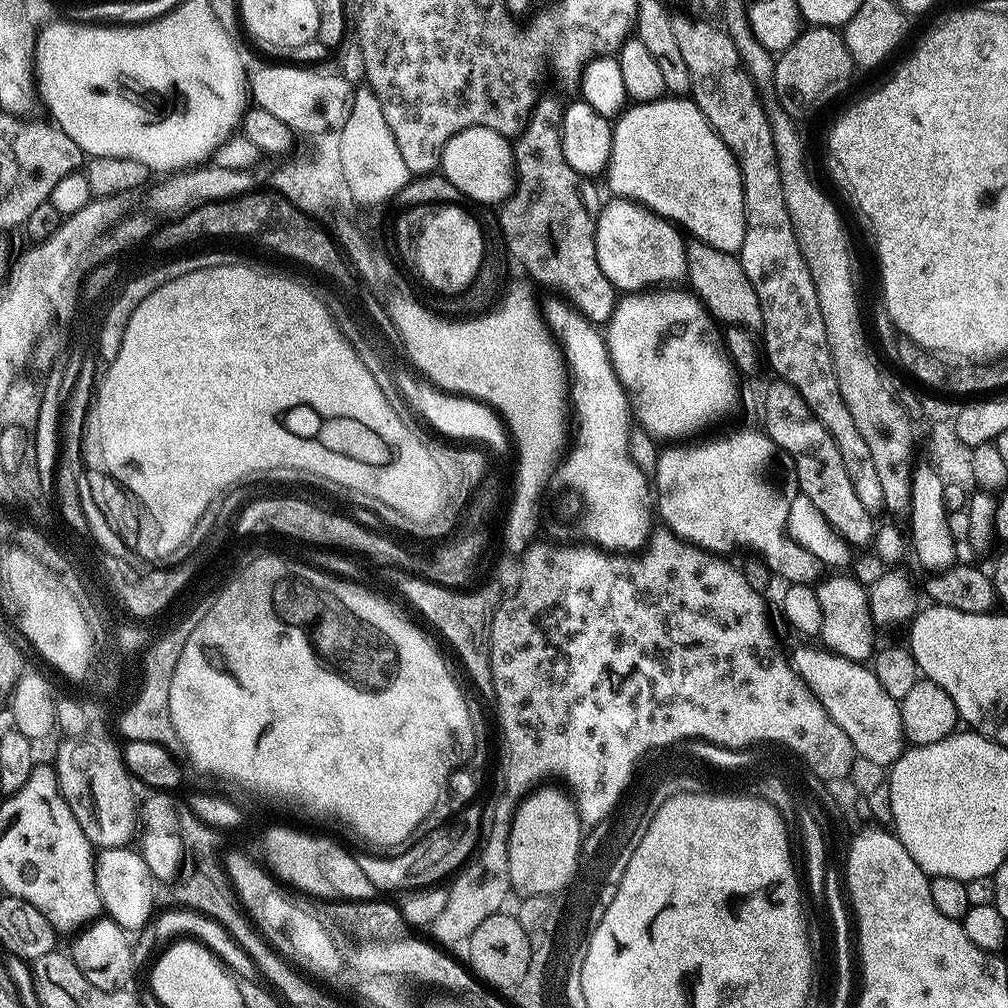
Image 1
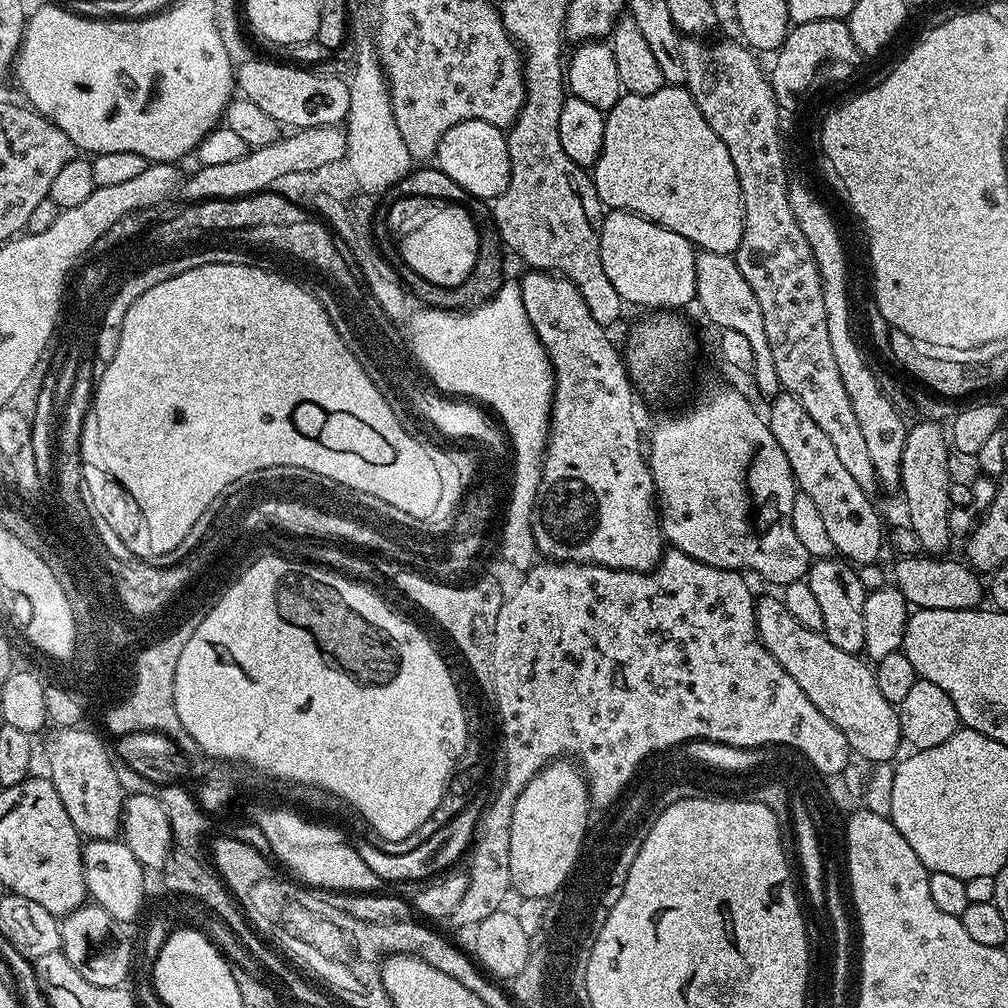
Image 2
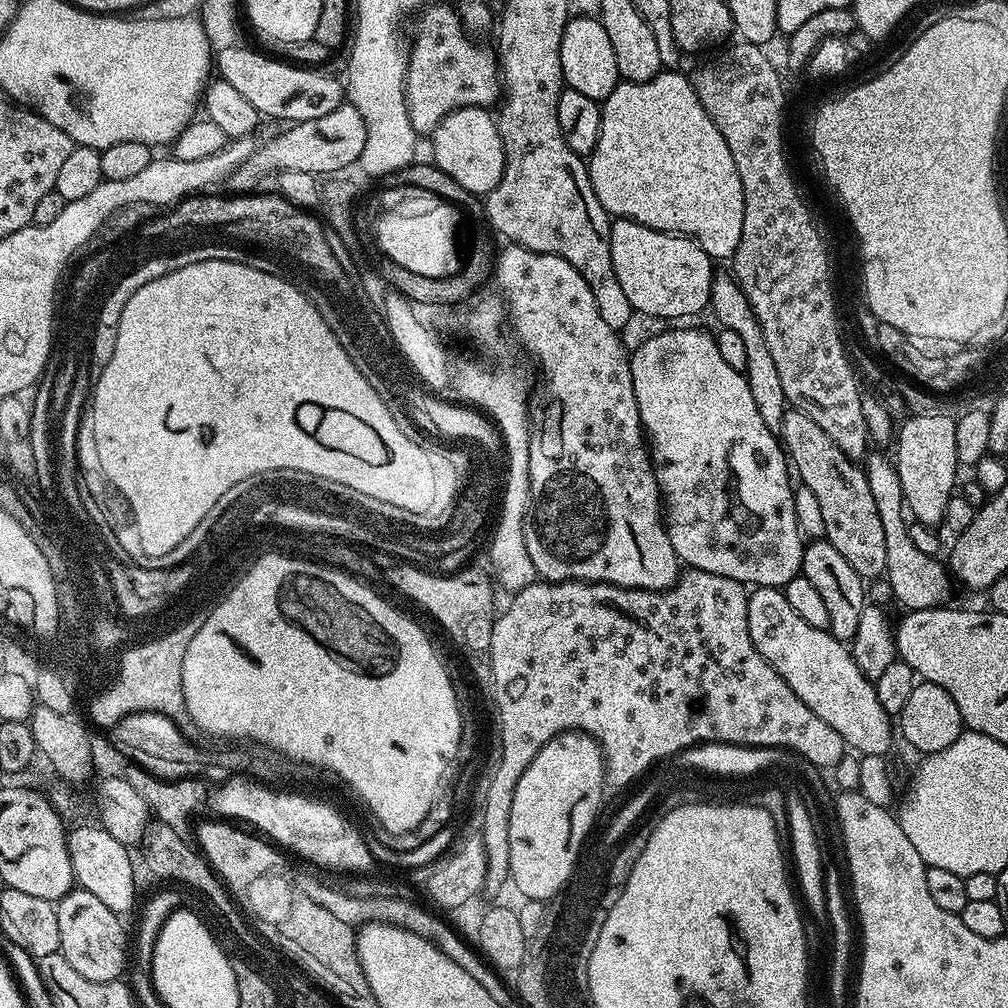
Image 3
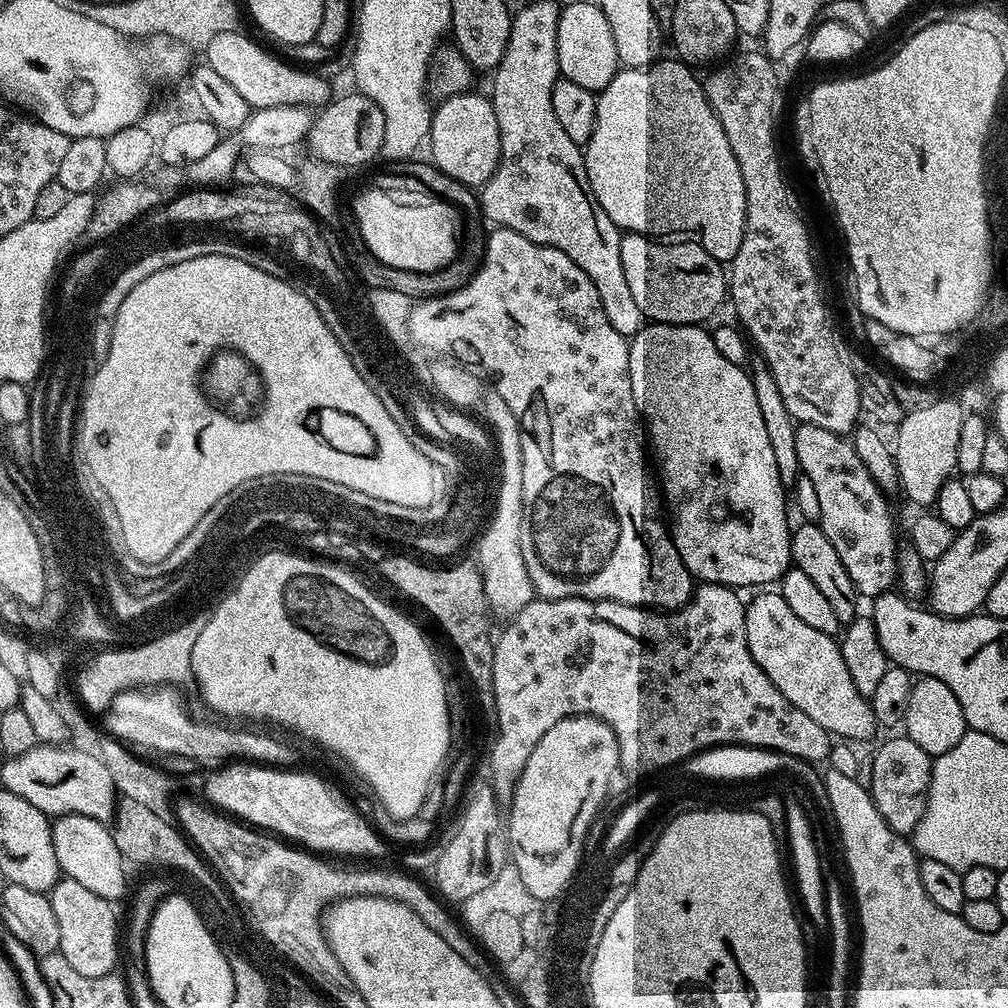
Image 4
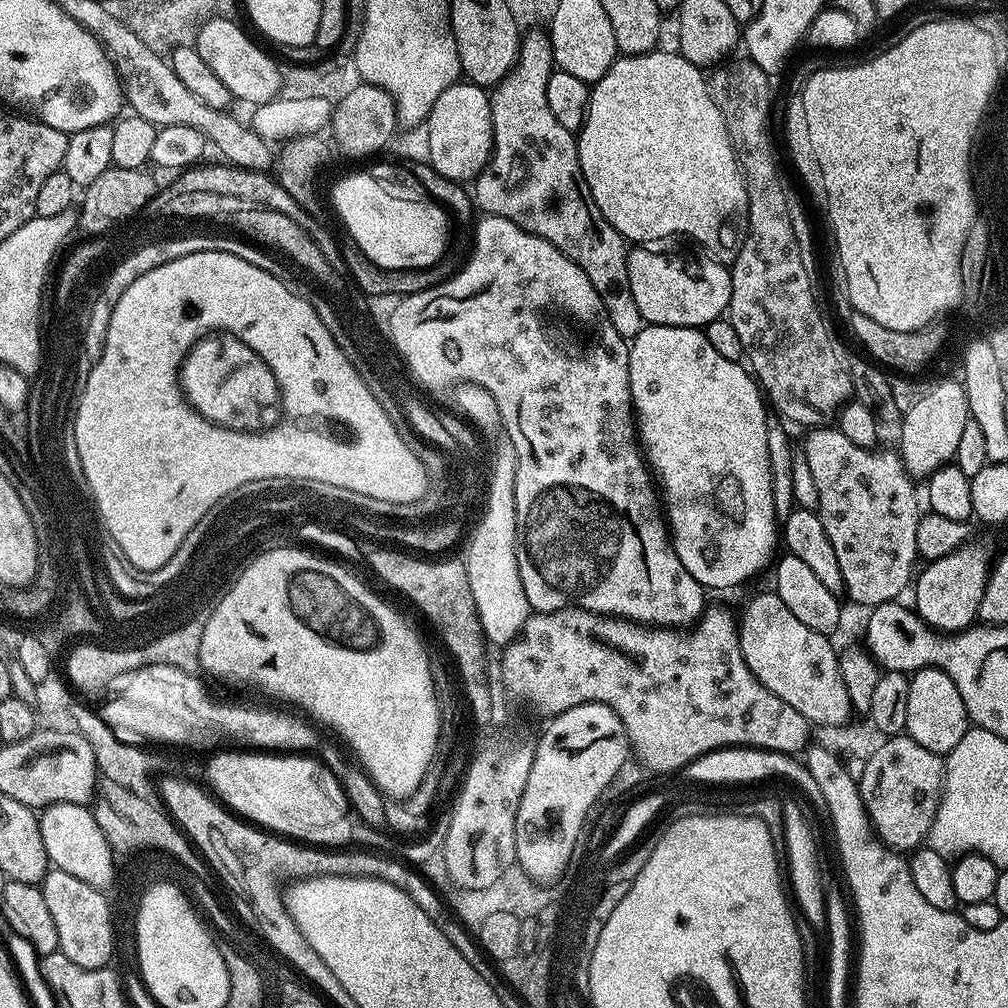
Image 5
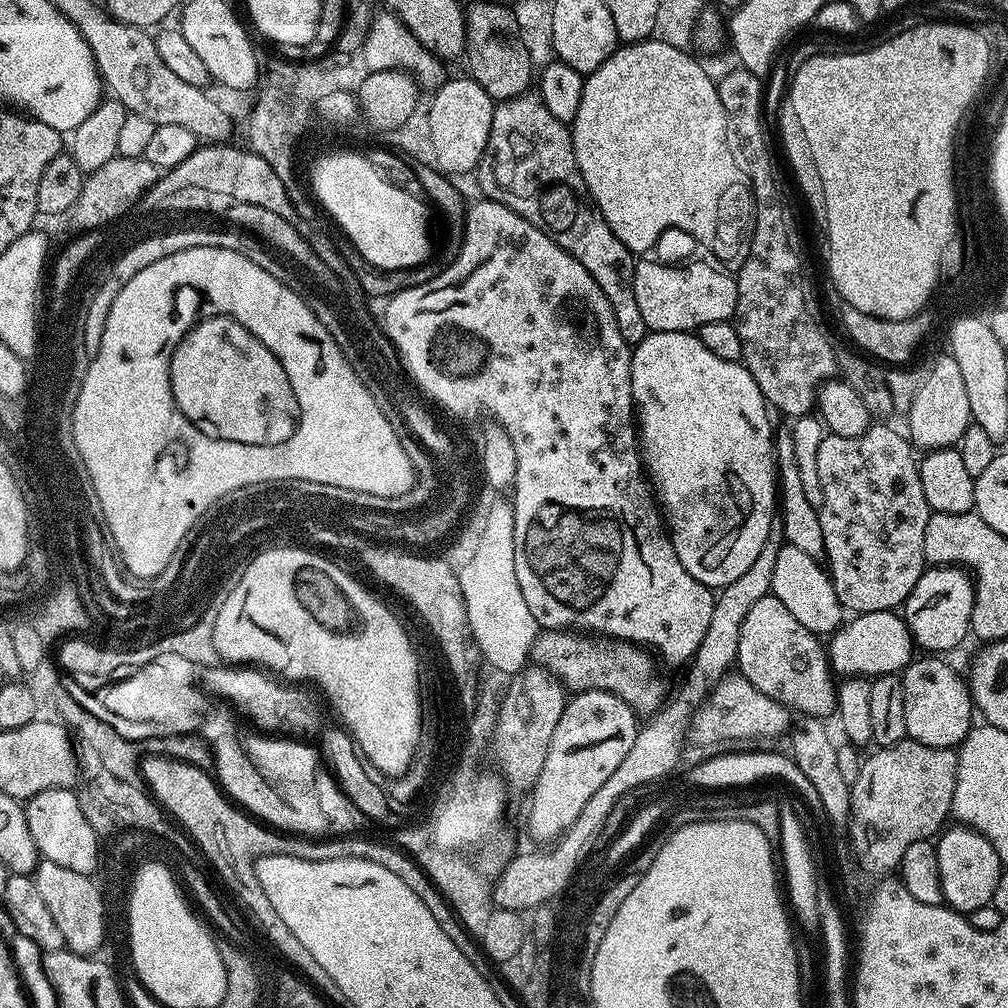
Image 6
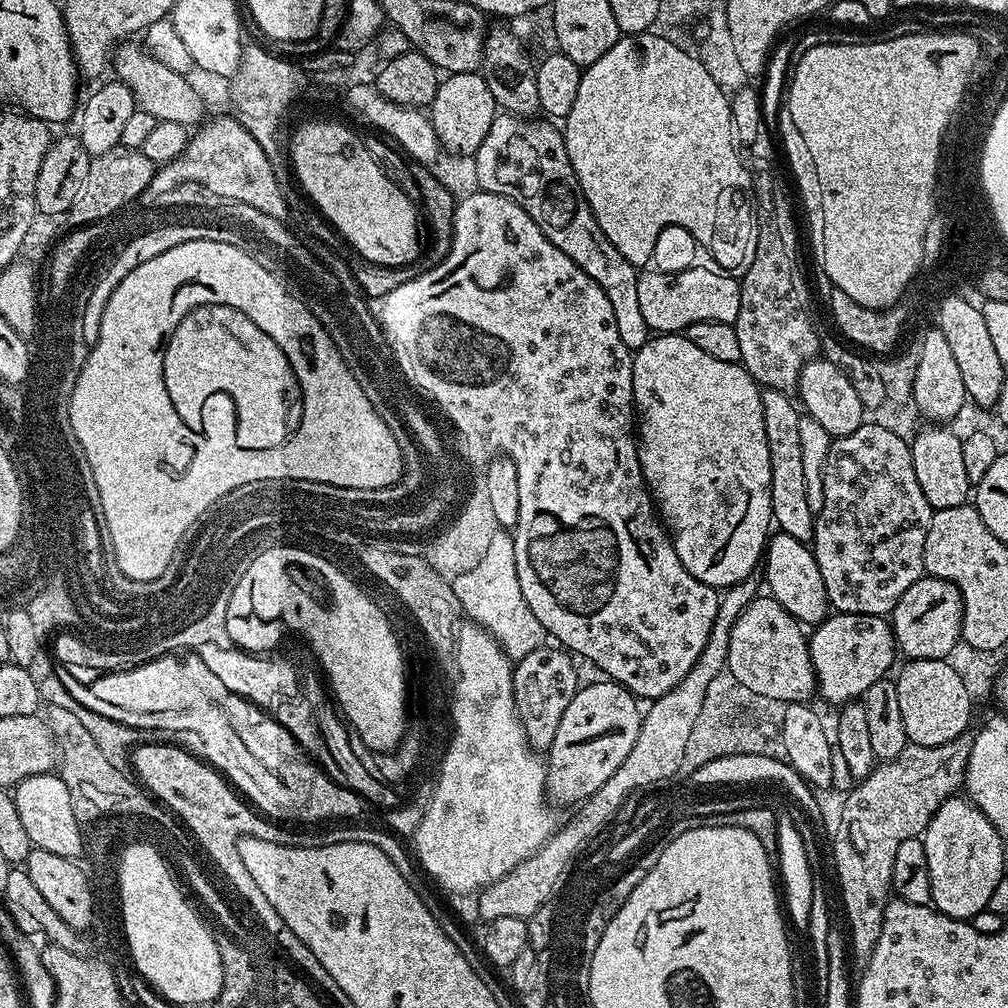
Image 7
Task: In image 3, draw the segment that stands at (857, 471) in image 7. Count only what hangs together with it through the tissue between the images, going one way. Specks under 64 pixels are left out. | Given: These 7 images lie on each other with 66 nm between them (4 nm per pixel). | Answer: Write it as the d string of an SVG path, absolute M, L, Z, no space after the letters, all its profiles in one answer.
M788 410L782 418L778 436L798 480L800 475L799 483L808 488L810 494L814 494L818 506L822 506L823 539L829 540L834 550L838 550L838 554L842 554L842 558L846 558L846 562L850 562L850 566L854 566L854 570L865 581L871 582L883 577L886 538L882 534L882 518L878 518L878 506L874 506L874 494L870 494L868 479L864 476L861 480L854 480L854 484L852 480L850 484L848 480L838 484L836 474L822 470L822 464L818 464L822 462L820 458L826 458L826 454L812 456L812 430L818 430L818 422L810 422L806 414Z

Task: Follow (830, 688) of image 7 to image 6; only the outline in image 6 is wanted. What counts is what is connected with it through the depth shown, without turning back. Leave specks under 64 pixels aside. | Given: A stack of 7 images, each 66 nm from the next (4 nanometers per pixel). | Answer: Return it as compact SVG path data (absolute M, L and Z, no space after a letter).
M886 610L853 615L847 623L832 633L827 641L826 651L833 673L840 678L875 678L900 674L914 659L912 635L903 615Z

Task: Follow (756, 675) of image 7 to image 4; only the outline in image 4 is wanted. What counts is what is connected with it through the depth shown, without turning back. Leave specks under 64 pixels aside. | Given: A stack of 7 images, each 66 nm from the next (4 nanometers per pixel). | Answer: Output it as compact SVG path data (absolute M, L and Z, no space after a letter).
M779 591L757 592L760 593L752 601L750 599L747 601L744 625L750 654L754 662L762 666L766 678L770 678L770 682L774 682L774 686L778 686L778 690L782 690L784 697L794 706L798 706L802 714L810 714L810 718L814 718L814 722L818 722L818 726L825 728L833 737L843 738L848 742L870 739L878 731L878 725L872 713L869 697L860 694L857 686L854 686L850 671L843 662L840 644L833 637L822 634L822 630L806 626L806 622L802 622L802 618L798 618L798 614L794 614L794 610L786 606L786 598L782 598Z

